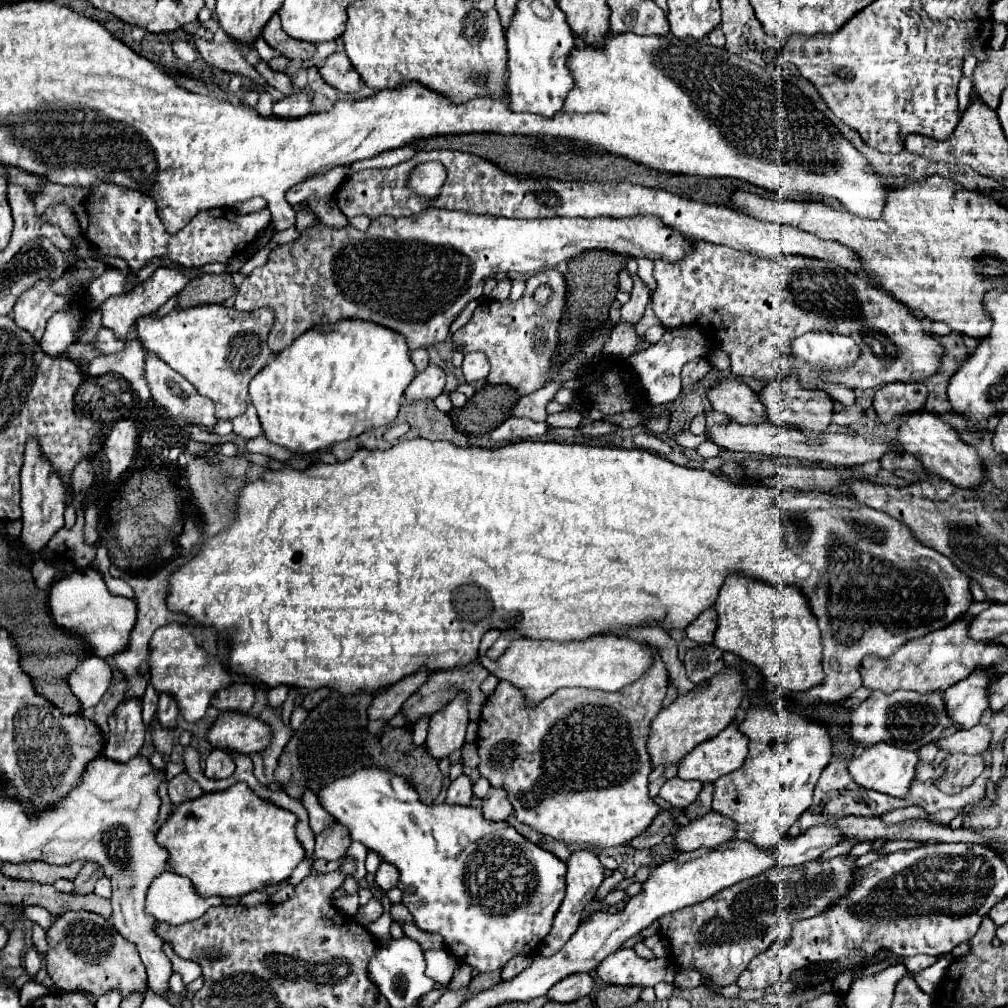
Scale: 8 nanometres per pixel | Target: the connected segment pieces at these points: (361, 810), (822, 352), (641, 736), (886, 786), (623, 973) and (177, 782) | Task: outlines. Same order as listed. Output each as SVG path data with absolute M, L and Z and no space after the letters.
M366 768L332 782L320 790L318 800L326 812L348 828L352 840L362 842L368 850L398 868L398 888L402 890L402 902L408 906L414 924L424 932L440 934L460 964L468 964L480 972L494 972L502 970L514 956L538 954L552 928L556 910L564 900L566 888L566 864L554 854L520 836L508 822L488 824L478 808L452 808L448 804L426 806L416 792L412 792L408 780L400 780L400 776L378 768Z
M804 334L792 342L794 358L812 366L848 366L860 358L860 348L850 336Z
M660 654L654 656L652 668L636 680L636 684L628 684L620 692L562 688L536 710L524 708L518 702L520 694L516 688L500 682L494 694L488 696L478 724L476 744L480 776L486 778L490 786L506 790L518 822L540 834L562 842L580 842L588 848L624 846L634 836L642 834L660 812L660 806L648 796L648 774L652 772L652 766L646 740L650 722L662 708L666 688L668 672Z
M876 744L876 748L866 748L860 756L852 758L848 762L848 772L854 778L856 784L868 790L876 790L888 796L906 798L910 792L910 784L914 780L918 756L916 752L904 752L902 748L896 748L892 744Z
M620 948L614 954L610 954L608 958L604 958L598 966L596 966L596 974L606 982L606 984L616 984L616 986L654 986L658 982L674 982L674 966L663 963L666 959L644 960L640 958L632 948Z
M182 772L178 776L174 776L168 784L168 796L172 800L174 806L178 806L180 802L186 802L190 798L198 798L202 794L202 788L196 780L192 780L188 776L188 772Z

